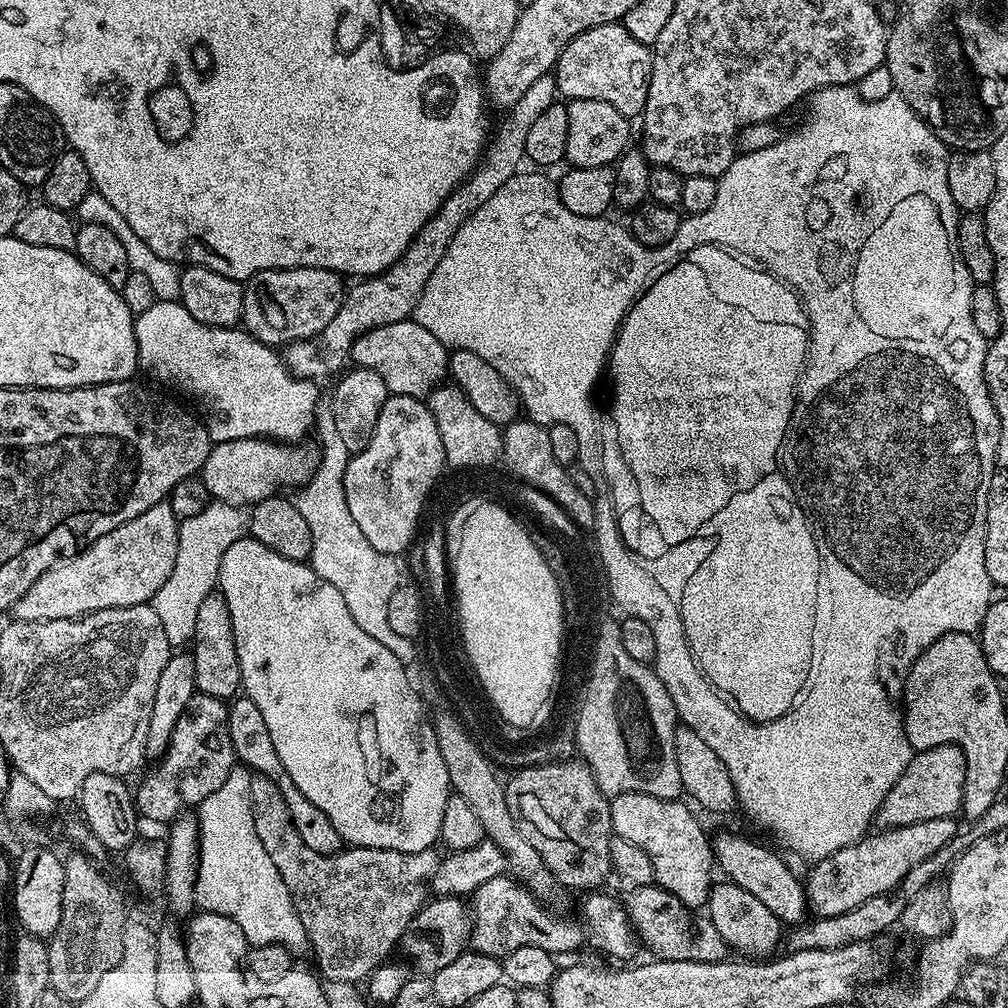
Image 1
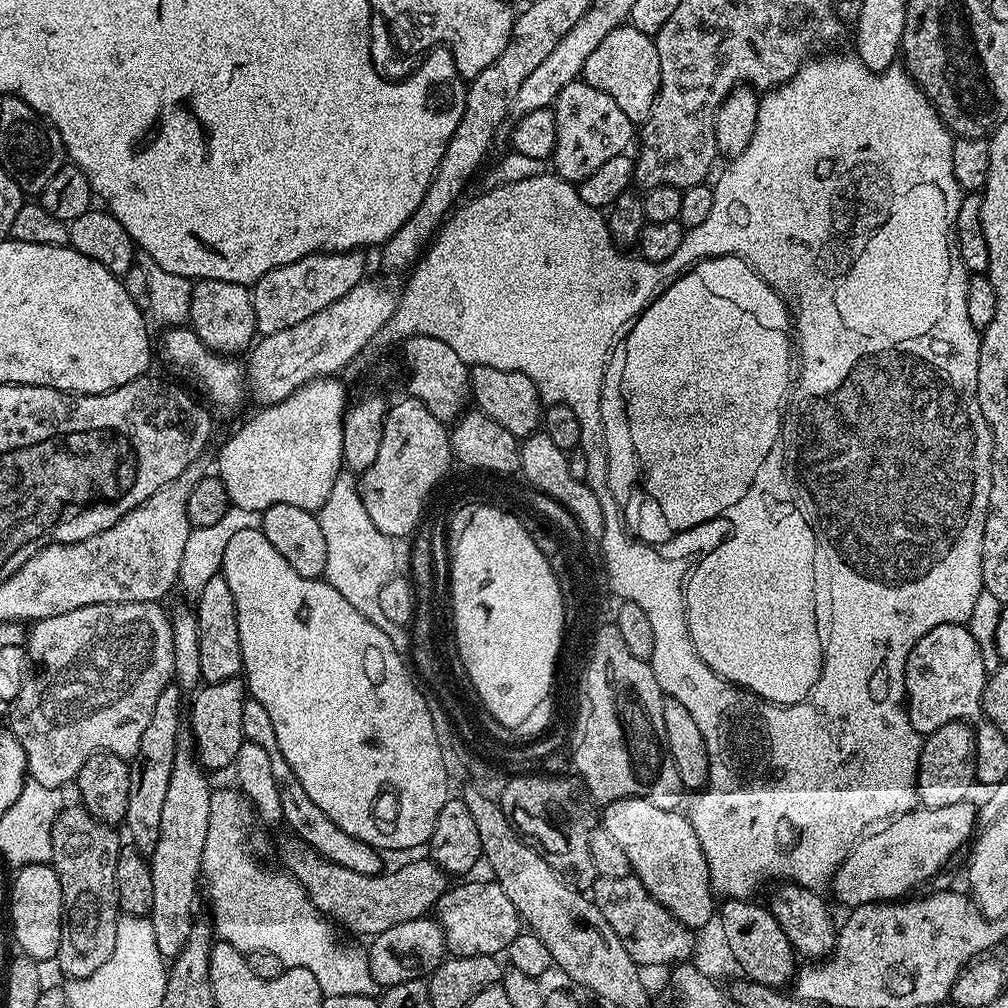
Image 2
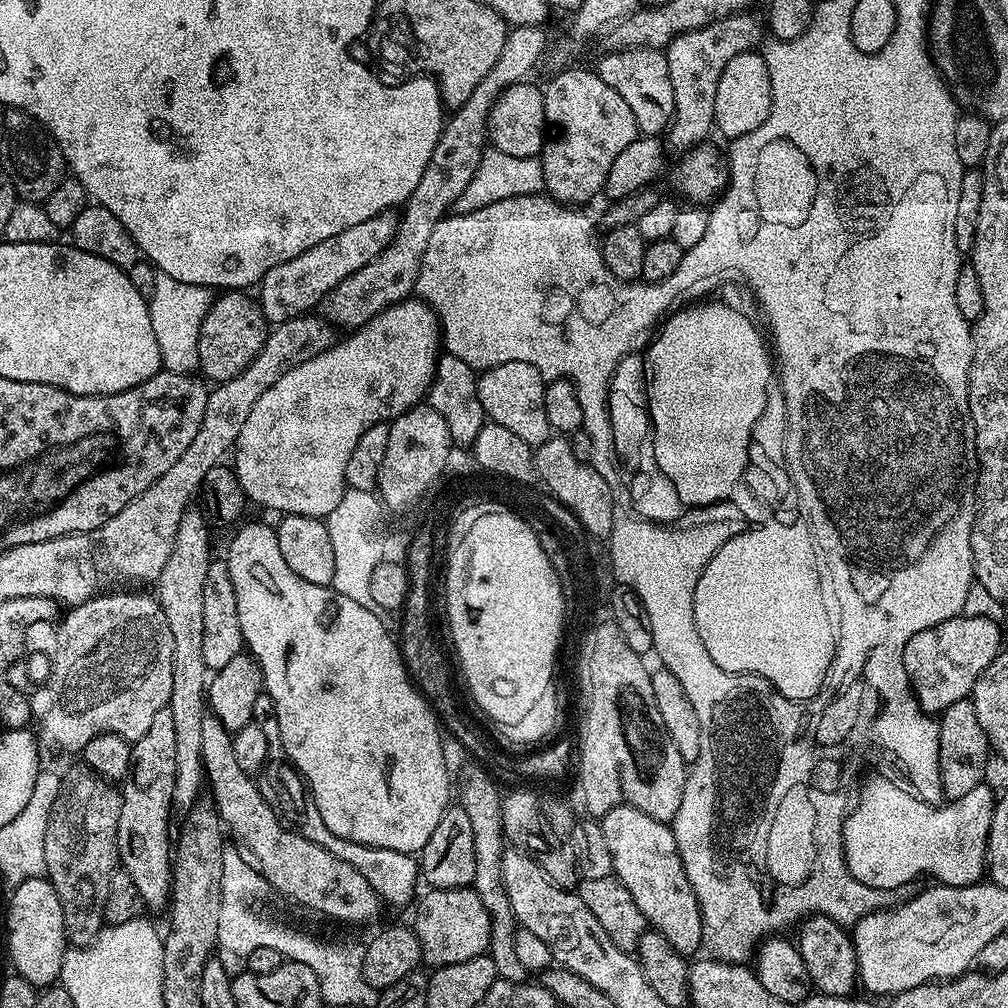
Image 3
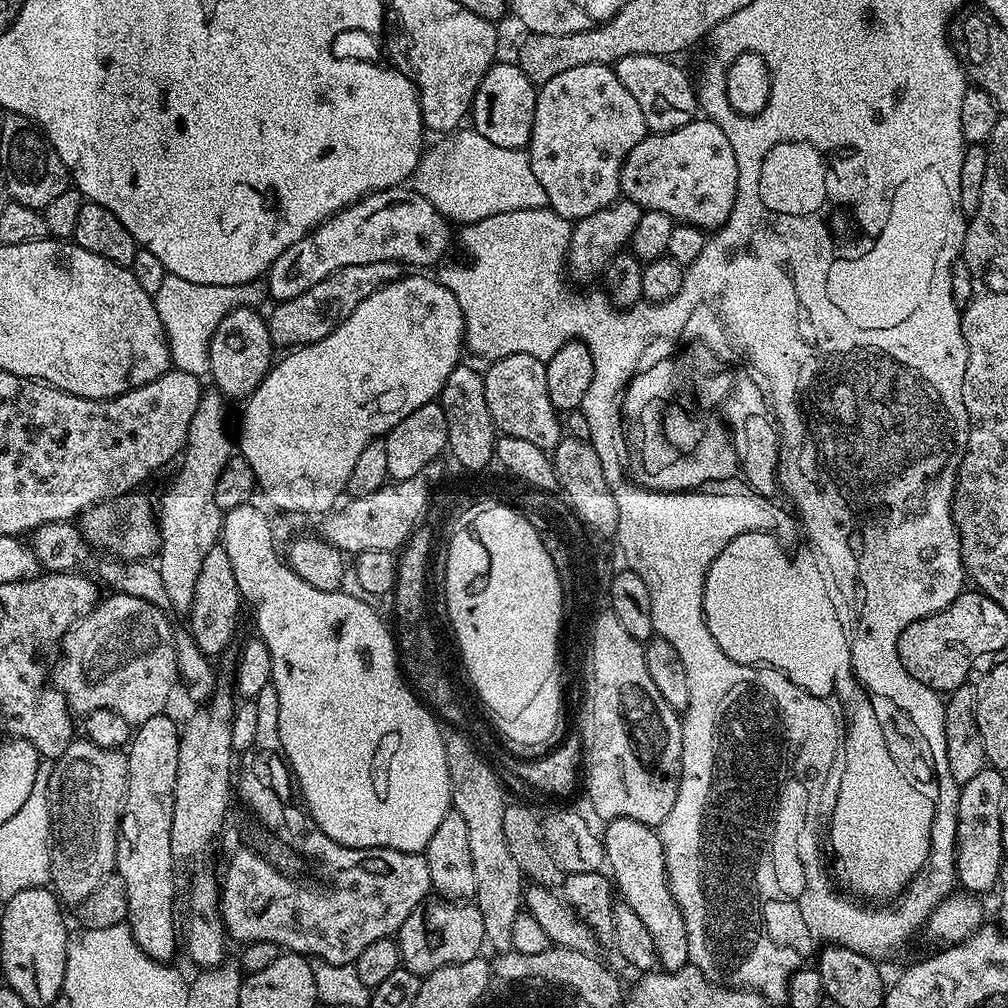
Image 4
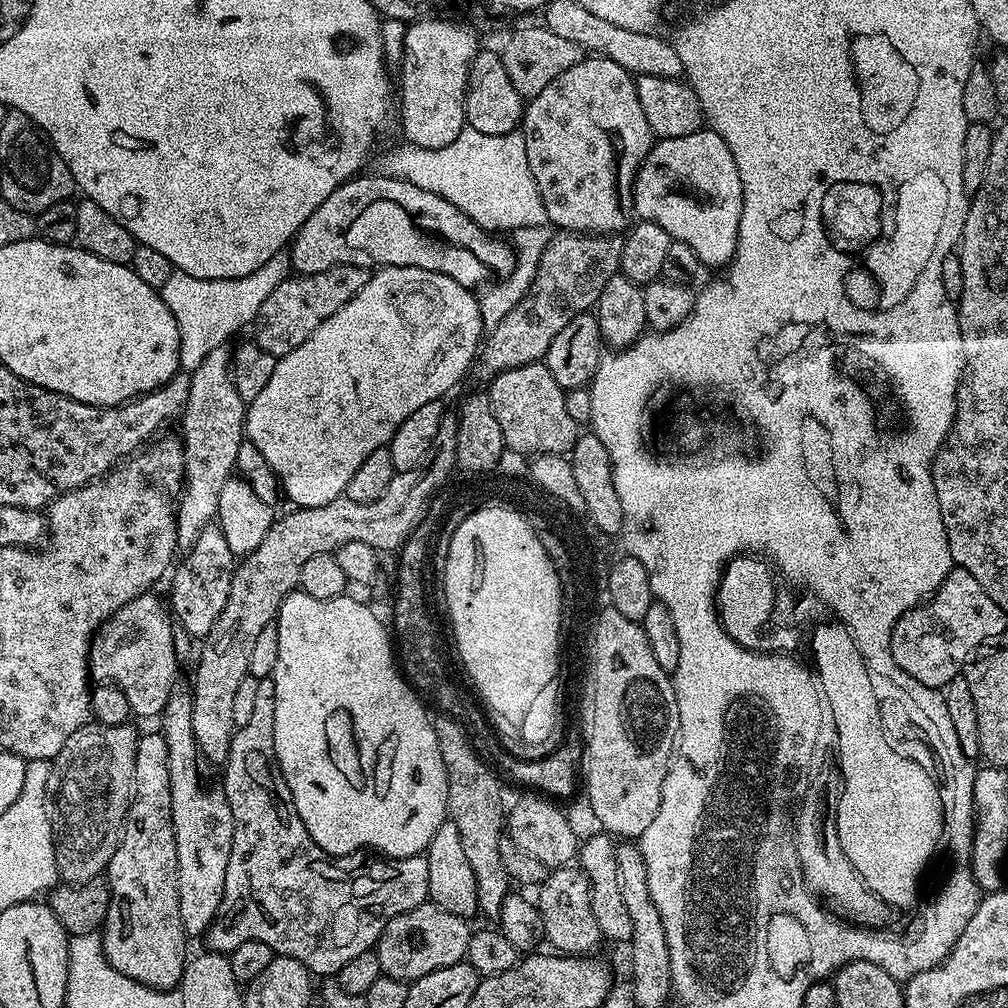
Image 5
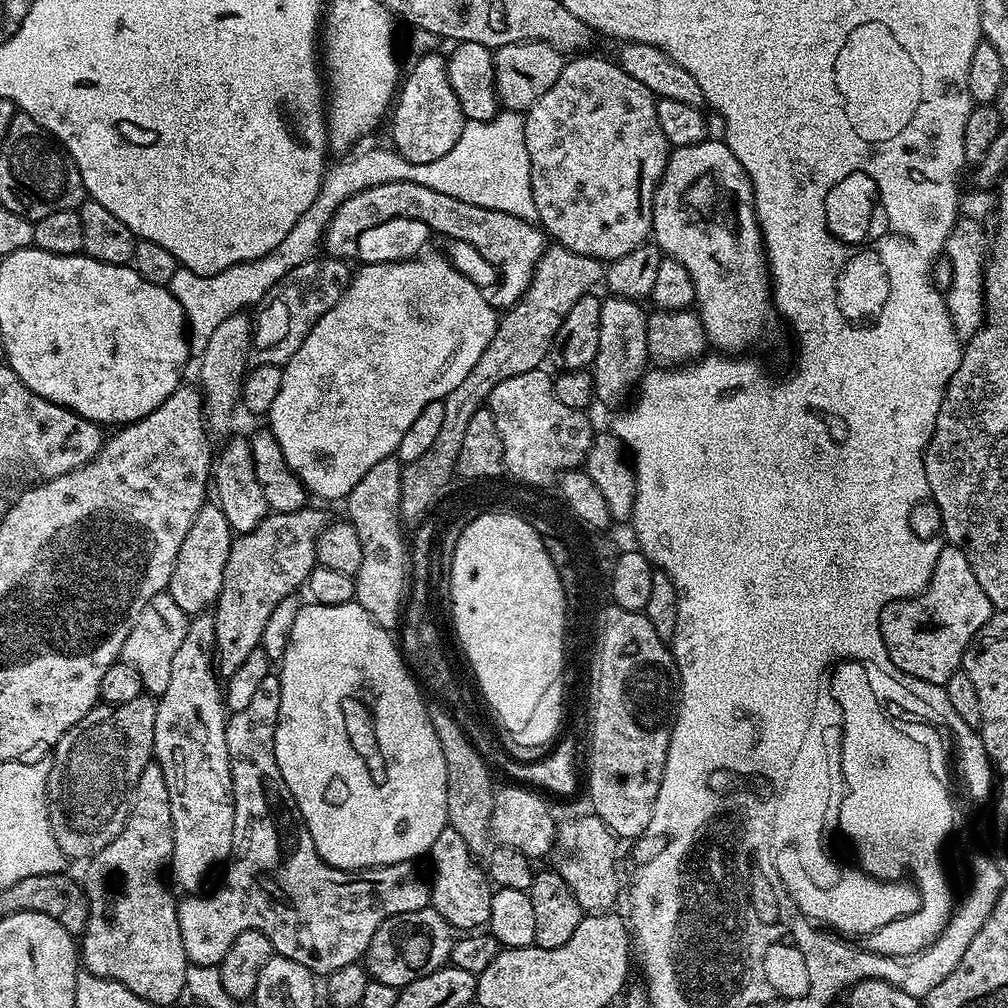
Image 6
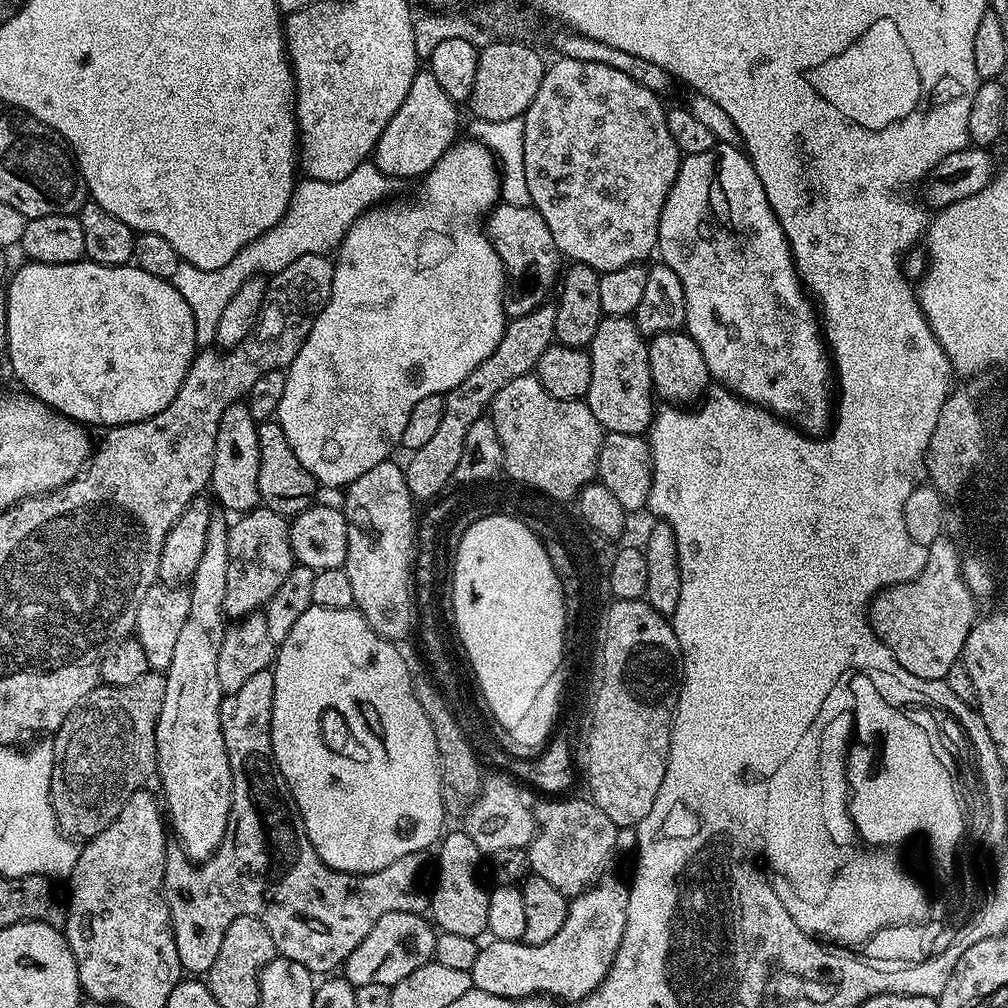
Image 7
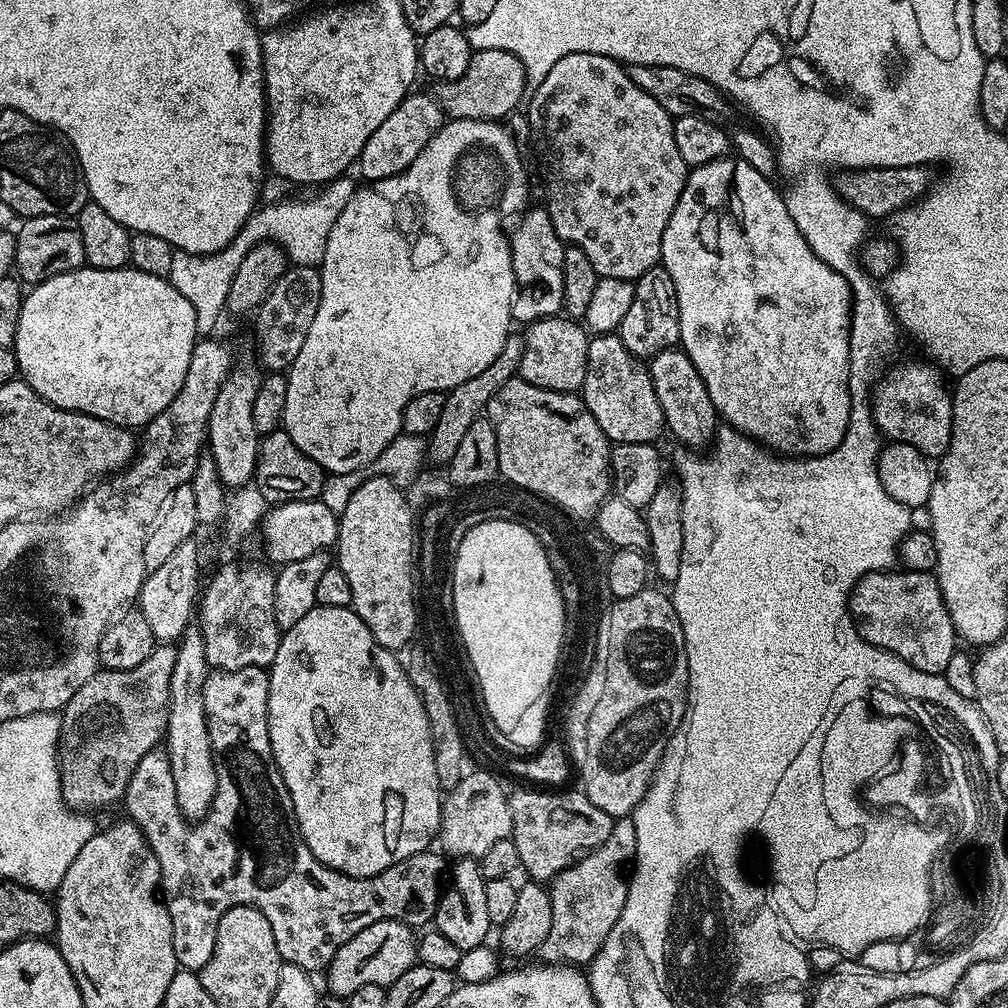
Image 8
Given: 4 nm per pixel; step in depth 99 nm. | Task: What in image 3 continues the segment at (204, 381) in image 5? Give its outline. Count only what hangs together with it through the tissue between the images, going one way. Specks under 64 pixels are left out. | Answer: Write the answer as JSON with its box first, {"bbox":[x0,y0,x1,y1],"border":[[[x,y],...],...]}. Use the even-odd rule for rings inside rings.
{"bbox":[154,511,214,810],"border":[[[203,511],[185,512],[182,522],[178,522],[174,550],[170,550],[170,558],[166,558],[166,566],[162,566],[162,574],[154,582],[155,598],[162,606],[162,614],[166,614],[170,635],[174,637],[174,686],[170,686],[167,708],[174,717],[175,735],[176,777],[172,803],[177,809],[183,810],[191,809],[197,803],[196,795],[200,788],[202,792],[206,784],[202,762],[202,718],[206,715],[210,669],[206,666],[206,658],[202,658],[202,590],[206,586],[206,570],[214,559],[214,554],[208,550],[208,528],[210,524]]]}

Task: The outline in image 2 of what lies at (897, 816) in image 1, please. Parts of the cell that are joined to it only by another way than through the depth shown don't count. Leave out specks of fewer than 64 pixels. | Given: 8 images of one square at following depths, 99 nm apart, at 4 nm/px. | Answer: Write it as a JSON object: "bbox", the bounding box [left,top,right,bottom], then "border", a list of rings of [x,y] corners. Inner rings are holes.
{"bbox":[916,722,976,807],"border":[[[946,722],[946,726],[938,726],[938,730],[923,737],[920,765],[916,768],[916,794],[923,807],[954,806],[954,802],[968,800],[968,791],[976,783],[976,733],[971,723]]]}

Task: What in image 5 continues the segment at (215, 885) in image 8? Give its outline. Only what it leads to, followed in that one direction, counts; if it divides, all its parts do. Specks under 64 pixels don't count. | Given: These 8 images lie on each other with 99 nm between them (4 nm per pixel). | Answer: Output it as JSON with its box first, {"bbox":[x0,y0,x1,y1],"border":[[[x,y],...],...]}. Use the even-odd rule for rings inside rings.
{"bbox":[207,678,428,978],"border":[[[260,678],[256,685],[254,710],[250,719],[232,733],[228,758],[222,768],[223,787],[234,818],[228,863],[230,890],[224,893],[218,919],[208,928],[207,947],[213,952],[230,954],[242,946],[242,942],[266,942],[275,955],[289,956],[302,962],[313,977],[332,978],[342,970],[342,966],[346,966],[346,962],[375,949],[386,922],[428,900],[426,859],[419,855],[372,858],[376,860],[368,860],[365,864],[357,858],[333,862],[328,853],[318,847],[314,838],[310,838],[302,818],[298,818],[298,810],[274,754],[274,682],[271,678]]]}

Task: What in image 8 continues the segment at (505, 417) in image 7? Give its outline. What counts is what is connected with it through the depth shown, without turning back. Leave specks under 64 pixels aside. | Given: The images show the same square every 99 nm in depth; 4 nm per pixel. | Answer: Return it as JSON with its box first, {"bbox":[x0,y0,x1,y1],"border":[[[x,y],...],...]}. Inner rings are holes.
{"bbox":[486,378,613,522],"border":[[[513,378],[502,386],[502,390],[498,390],[498,394],[494,394],[487,406],[486,418],[494,426],[494,434],[498,438],[499,475],[505,481],[518,483],[548,504],[577,516],[580,519],[577,521],[584,522],[595,517],[602,502],[613,491],[612,450],[606,434],[602,434],[602,426],[594,422],[594,414],[590,414],[579,395],[546,390]]]}

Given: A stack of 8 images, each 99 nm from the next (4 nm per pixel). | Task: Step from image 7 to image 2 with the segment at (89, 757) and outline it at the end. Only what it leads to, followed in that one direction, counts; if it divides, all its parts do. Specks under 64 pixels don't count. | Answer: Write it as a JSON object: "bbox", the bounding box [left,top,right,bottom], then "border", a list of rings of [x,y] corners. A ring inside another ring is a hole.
{"bbox":[52,806,122,980],"border":[[[83,806],[65,807],[52,831],[52,869],[62,882],[64,921],[55,963],[72,980],[81,980],[114,954],[116,921],[120,919],[120,895],[116,893],[116,871],[122,841],[115,827],[94,818]]]}

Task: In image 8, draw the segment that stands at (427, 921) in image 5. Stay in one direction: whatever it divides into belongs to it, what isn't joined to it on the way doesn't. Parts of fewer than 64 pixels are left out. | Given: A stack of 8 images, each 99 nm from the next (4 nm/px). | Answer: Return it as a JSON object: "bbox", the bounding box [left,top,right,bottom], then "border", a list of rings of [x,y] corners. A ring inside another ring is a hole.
{"bbox":[326,920,418,998],"border":[[[383,920],[374,922],[366,930],[358,930],[350,942],[343,944],[334,954],[334,958],[328,964],[326,975],[328,975],[327,991],[333,996],[347,998],[359,990],[361,986],[382,986],[387,988],[406,970],[410,970],[418,963],[416,954],[416,941],[418,939],[413,925],[403,924],[400,920]]]}

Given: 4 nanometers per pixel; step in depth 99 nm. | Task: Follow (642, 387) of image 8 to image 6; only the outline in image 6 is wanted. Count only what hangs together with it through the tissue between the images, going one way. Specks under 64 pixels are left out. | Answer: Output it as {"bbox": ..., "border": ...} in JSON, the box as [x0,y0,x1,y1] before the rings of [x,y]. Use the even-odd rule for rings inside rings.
{"bbox":[590,295,649,405],"border":[[[609,295],[600,301],[598,354],[590,371],[595,399],[601,400],[604,404],[621,403],[620,405],[623,405],[633,395],[634,389],[639,385],[649,367],[646,342],[649,313],[643,312],[640,308],[643,307],[637,301],[627,300],[621,296]],[[628,395],[630,396],[627,398]]]}

